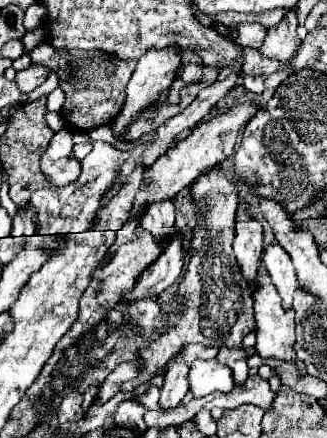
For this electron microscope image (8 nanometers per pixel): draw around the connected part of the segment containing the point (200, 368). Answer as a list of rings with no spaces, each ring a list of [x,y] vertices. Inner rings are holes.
[[[196,360],[190,366],[188,382],[194,398],[204,398],[212,392],[228,394],[234,388],[230,368],[216,360]]]

